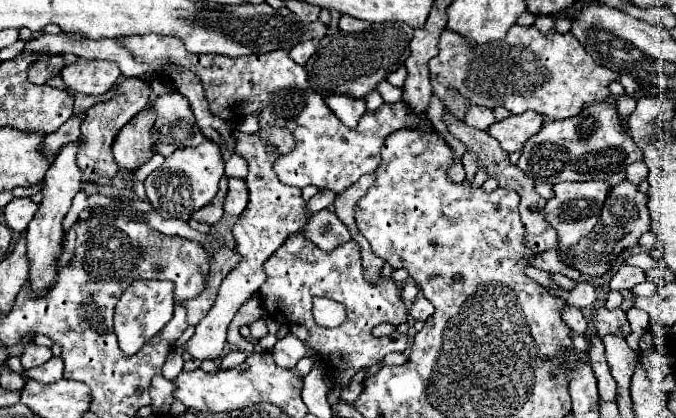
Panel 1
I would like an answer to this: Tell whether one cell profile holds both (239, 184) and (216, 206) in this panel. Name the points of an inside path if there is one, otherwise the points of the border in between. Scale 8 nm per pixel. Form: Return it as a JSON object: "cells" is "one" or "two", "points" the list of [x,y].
{"cells":"two","points":[[225,215],[223,207],[225,197],[228,193],[228,178]]}

